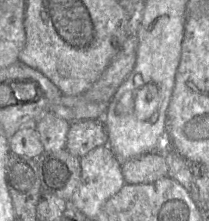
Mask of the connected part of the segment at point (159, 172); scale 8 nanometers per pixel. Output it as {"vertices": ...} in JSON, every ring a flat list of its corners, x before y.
{"vertices":[[159,152,148,153,121,163,121,171,126,184,150,184,168,177,168,166]]}

